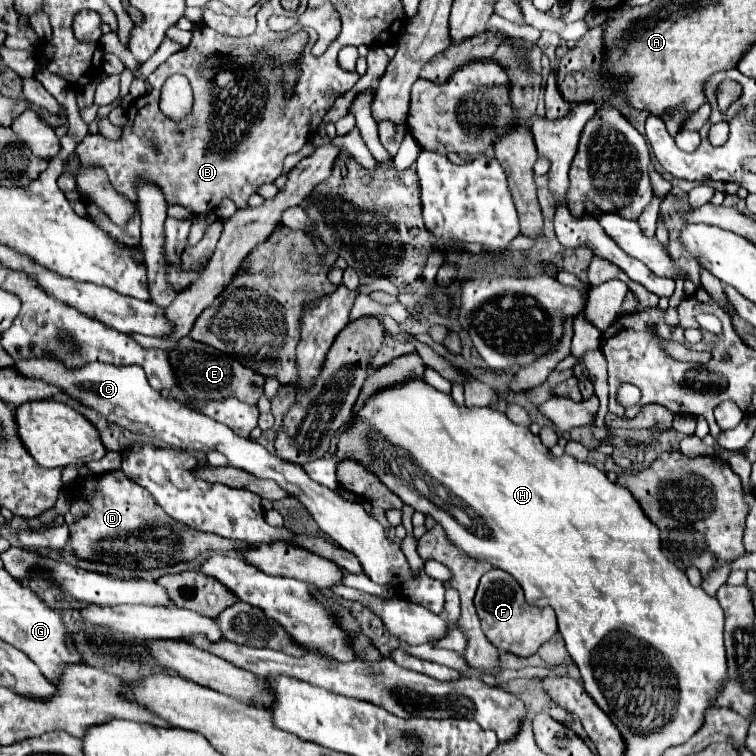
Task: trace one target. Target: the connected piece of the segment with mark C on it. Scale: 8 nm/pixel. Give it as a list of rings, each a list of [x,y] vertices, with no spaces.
[[[48,358],[22,360],[22,362],[16,362],[16,366],[28,378],[46,380],[50,384],[64,388],[64,392],[68,392],[68,396],[80,400],[88,408],[94,408],[96,412],[104,414],[110,422],[124,426],[134,434],[142,434],[146,438],[152,438],[154,442],[162,442],[166,446],[180,448],[180,450],[194,450],[194,452],[218,450],[228,458],[230,466],[246,470],[258,478],[276,480],[284,490],[292,492],[292,496],[298,498],[308,508],[308,512],[312,514],[316,524],[334,542],[338,542],[338,546],[352,552],[360,560],[364,574],[372,582],[392,586],[400,598],[410,600],[414,604],[420,604],[420,606],[432,610],[434,614],[440,614],[444,610],[444,592],[446,592],[444,584],[440,580],[430,578],[424,570],[414,572],[410,568],[406,556],[402,554],[400,546],[394,544],[386,536],[380,522],[374,520],[360,504],[342,500],[334,490],[324,488],[324,486],[316,484],[314,480],[310,480],[310,476],[306,476],[302,466],[280,460],[276,454],[268,452],[264,446],[260,446],[258,442],[254,442],[250,438],[236,436],[226,424],[220,424],[220,422],[208,418],[196,410],[190,410],[172,398],[162,398],[160,392],[150,388],[146,374],[140,366],[114,368],[112,364],[96,364],[94,362],[94,364],[86,364],[78,370],[68,370],[54,358],[50,358],[50,360]]]

